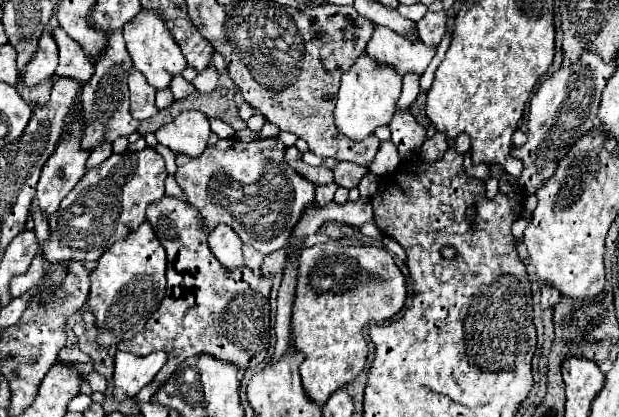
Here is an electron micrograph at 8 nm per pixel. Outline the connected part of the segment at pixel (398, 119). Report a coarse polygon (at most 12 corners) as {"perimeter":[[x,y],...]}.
{"perimeter":[[409,111],[389,127],[401,159],[415,157],[427,129]]}

